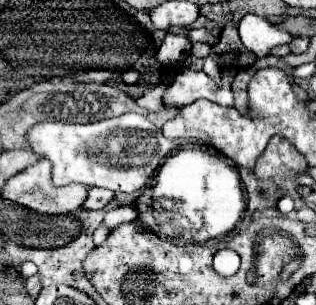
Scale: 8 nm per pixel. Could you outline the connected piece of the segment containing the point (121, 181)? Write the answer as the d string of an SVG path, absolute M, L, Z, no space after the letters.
M124 113L94 123L44 121L28 129L26 141L32 153L52 163L52 183L56 187L84 183L86 187L102 187L116 193L142 189L162 159L176 149L176 141L166 139L160 129L138 113Z

